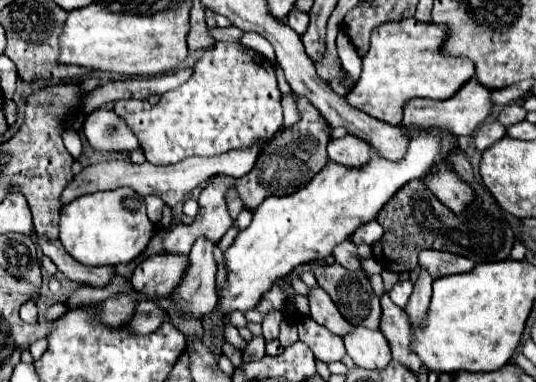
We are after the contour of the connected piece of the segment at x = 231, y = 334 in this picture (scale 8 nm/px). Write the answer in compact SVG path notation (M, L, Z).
M227 323L227 325L223 327L223 333L225 333L225 339L227 339L233 347L237 347L237 349L245 349L245 345L247 345L247 343L239 337L239 333L237 333L237 329L235 329L233 325L229 325L229 323Z

